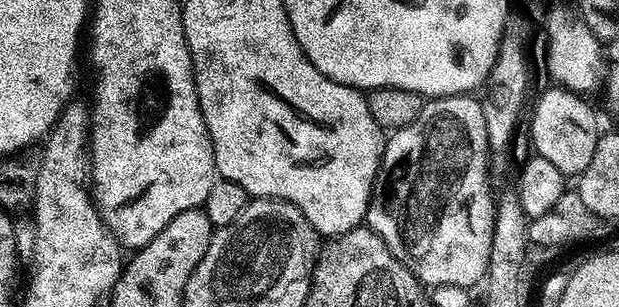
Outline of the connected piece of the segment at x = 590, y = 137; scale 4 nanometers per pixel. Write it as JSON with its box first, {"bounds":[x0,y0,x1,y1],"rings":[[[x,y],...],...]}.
{"bounds":[529,87,599,179],"rings":[[[552,87],[533,105],[533,118],[529,121],[529,133],[533,136],[533,145],[536,156],[547,159],[559,167],[559,171],[566,178],[573,179],[591,163],[595,156],[595,147],[599,136],[597,117],[591,106],[585,102],[582,94],[574,93],[571,89]]]}

